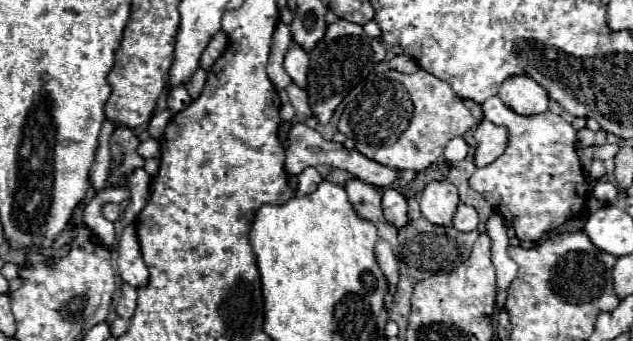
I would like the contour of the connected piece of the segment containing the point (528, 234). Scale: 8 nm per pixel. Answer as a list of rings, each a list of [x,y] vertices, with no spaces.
[[[497,95],[489,97],[481,107],[485,119],[509,129],[509,143],[499,159],[473,173],[469,185],[503,215],[515,229],[519,241],[537,241],[543,233],[553,231],[575,217],[585,205],[587,181],[575,153],[575,129],[551,111],[519,115]]]

